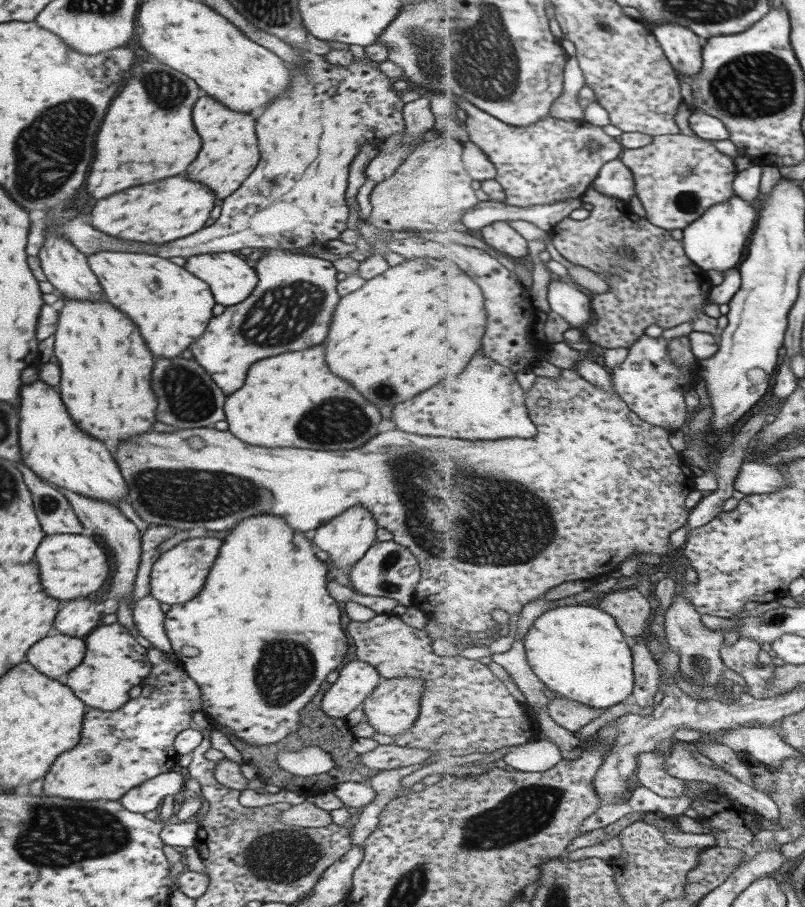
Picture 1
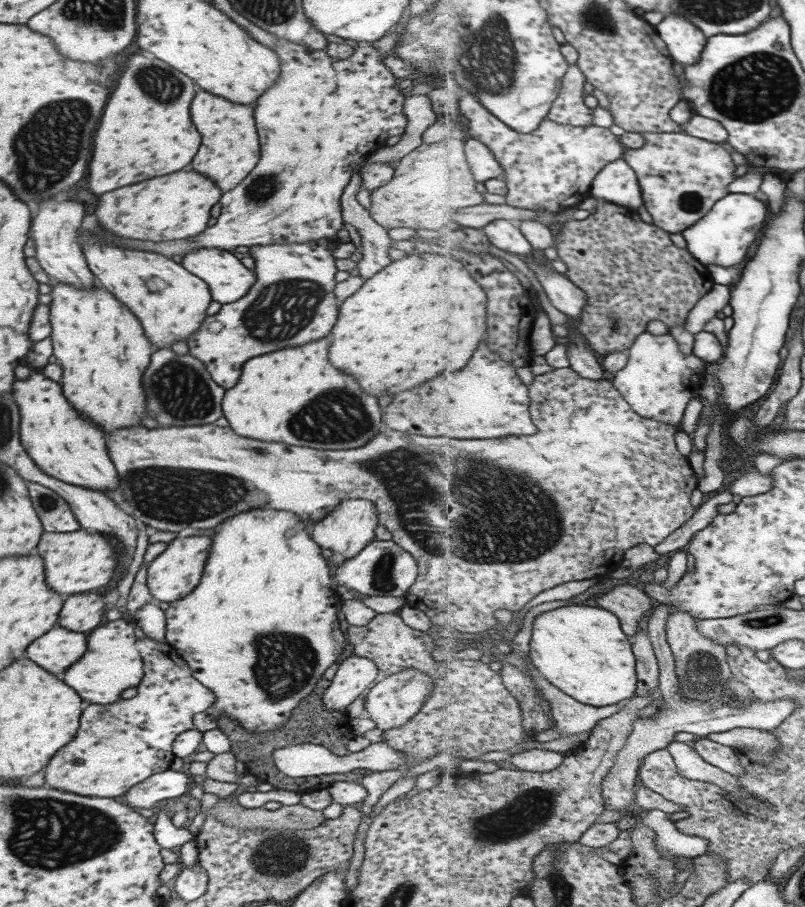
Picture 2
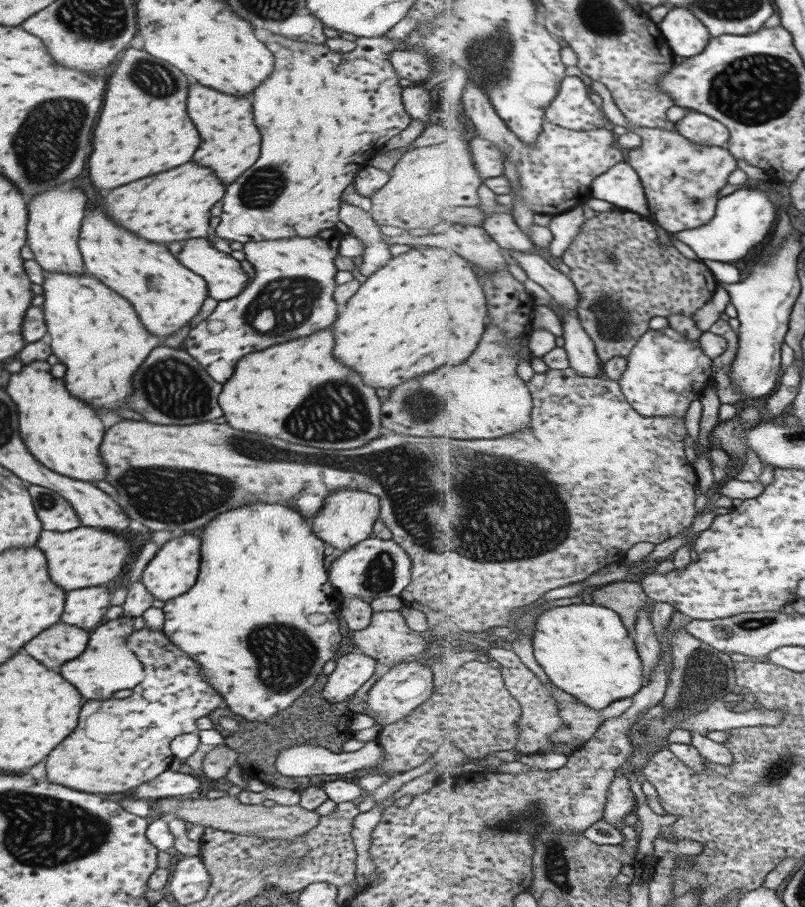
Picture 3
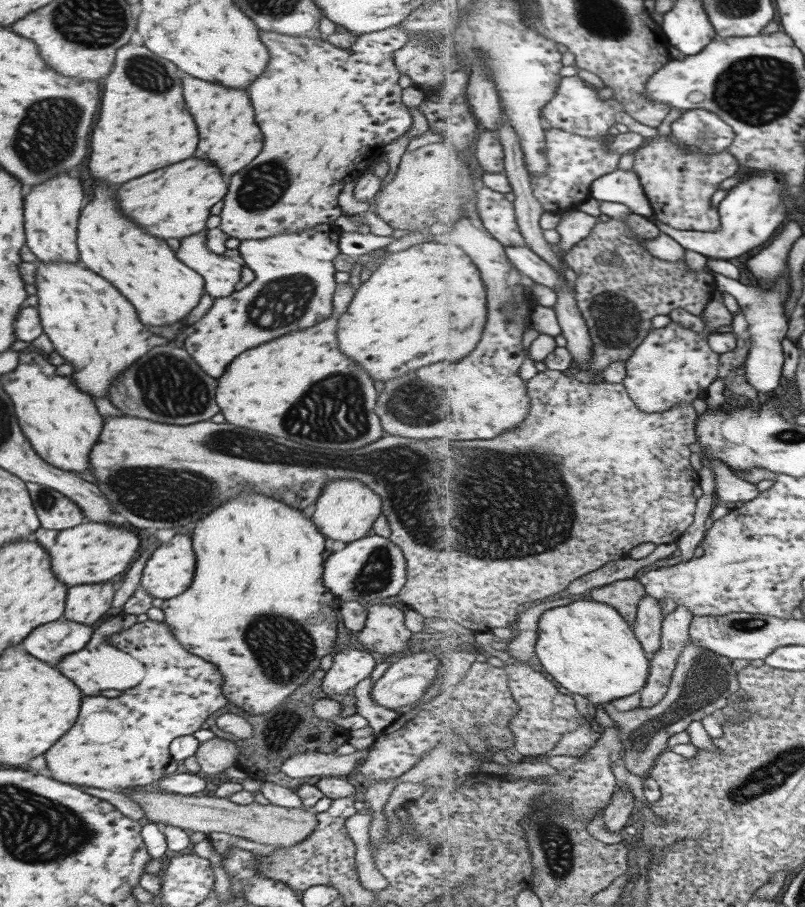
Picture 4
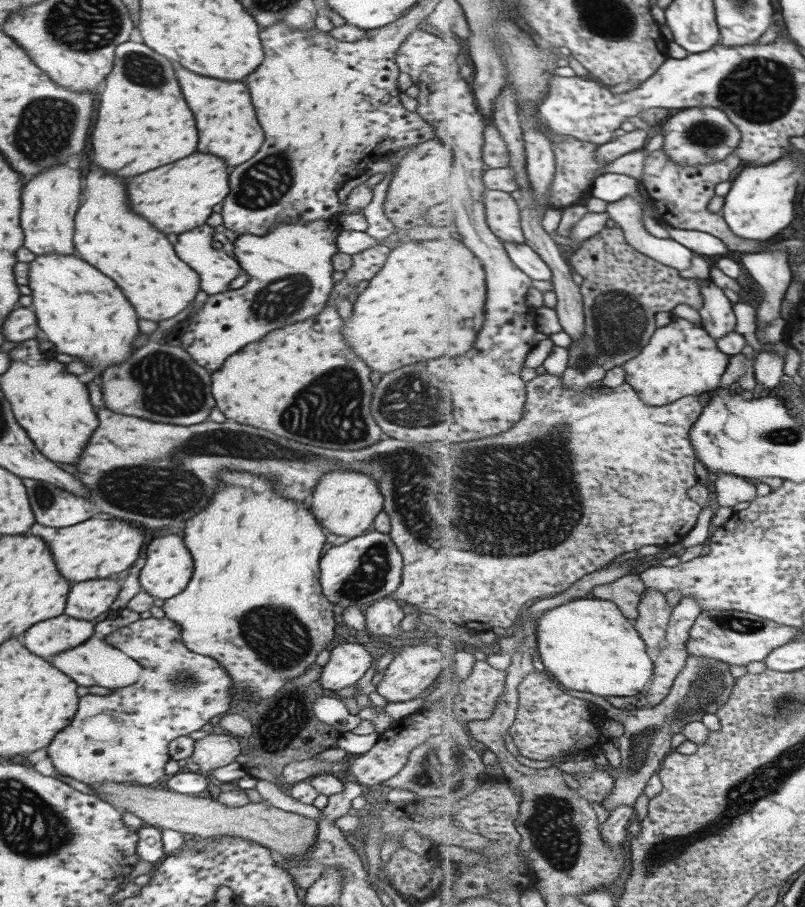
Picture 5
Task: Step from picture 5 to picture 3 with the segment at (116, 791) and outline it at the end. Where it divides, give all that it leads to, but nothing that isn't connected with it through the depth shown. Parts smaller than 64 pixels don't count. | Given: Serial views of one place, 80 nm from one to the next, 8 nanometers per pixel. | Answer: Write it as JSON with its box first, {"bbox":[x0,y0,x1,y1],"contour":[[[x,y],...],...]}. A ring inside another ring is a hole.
{"bbox":[148,795,319,841],"contour":[[[223,795],[223,798],[207,799],[183,799],[176,797],[158,798],[148,802],[152,810],[158,810],[163,814],[173,814],[179,820],[185,822],[190,827],[192,825],[202,826],[203,829],[213,829],[215,831],[233,832],[237,835],[255,836],[262,841],[285,840],[289,841],[317,826],[319,814],[314,810],[305,810],[298,804],[293,806],[273,805],[265,807],[261,804],[245,805],[239,803],[233,796]]]}

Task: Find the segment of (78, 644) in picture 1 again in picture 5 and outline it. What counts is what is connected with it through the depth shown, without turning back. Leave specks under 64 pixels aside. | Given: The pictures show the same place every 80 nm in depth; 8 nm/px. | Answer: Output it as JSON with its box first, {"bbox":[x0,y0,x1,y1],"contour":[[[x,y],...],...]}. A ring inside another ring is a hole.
{"bbox":[23,614,94,658],"contour":[[[61,614],[57,618],[49,618],[29,626],[23,632],[23,646],[31,650],[31,654],[49,658],[85,642],[93,634],[94,622],[77,620]]]}

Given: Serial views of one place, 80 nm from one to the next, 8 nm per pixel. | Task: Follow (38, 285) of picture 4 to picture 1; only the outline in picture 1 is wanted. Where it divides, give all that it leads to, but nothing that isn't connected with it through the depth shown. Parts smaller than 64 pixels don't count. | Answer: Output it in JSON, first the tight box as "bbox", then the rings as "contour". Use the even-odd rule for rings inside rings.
{"bbox":[53,296,155,442],"contour":[[[59,296],[63,303],[58,311],[58,321],[53,333],[53,356],[61,368],[57,391],[71,420],[85,434],[105,442],[107,438],[119,442],[123,438],[147,432],[155,422],[155,396],[149,388],[149,370],[153,356],[139,336],[135,324],[119,310],[103,299],[98,301],[68,299]]]}

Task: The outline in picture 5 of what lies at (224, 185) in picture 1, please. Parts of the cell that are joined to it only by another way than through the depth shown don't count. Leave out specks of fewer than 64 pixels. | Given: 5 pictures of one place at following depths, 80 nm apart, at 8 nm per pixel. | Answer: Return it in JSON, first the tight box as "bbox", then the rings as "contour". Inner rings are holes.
{"bbox":[173,64,263,168],"contour":[[[173,64],[173,70],[179,82],[181,94],[195,116],[195,126],[199,134],[197,150],[223,158],[229,168],[249,160],[261,146],[263,132],[255,120],[254,108],[244,82],[230,80],[221,82],[216,78],[193,74],[181,68],[179,64]]]}

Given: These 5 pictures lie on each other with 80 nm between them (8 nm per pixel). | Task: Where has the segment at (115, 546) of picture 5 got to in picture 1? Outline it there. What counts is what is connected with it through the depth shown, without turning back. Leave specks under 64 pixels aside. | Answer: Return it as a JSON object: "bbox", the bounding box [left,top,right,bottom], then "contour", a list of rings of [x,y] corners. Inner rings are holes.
{"bbox":[35,533,109,600],"contour":[[[87,533],[45,536],[35,550],[35,562],[39,564],[39,578],[45,594],[57,600],[86,597],[99,590],[109,576],[107,554]]]}

